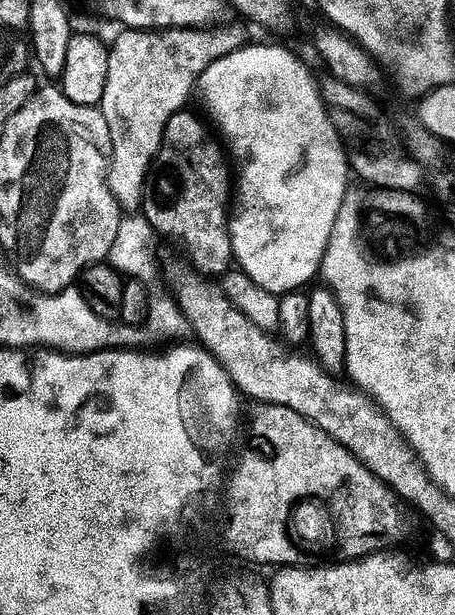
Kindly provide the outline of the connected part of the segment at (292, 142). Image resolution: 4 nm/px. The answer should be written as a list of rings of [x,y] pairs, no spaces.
[[[246,44],[244,49],[235,51],[207,67],[203,71],[199,82],[199,97],[205,100],[205,109],[213,116],[215,124],[221,128],[220,136],[229,140],[229,145],[233,148],[233,153],[239,160],[245,161],[245,166],[241,169],[241,182],[235,185],[235,197],[237,193],[237,206],[232,206],[231,216],[228,218],[229,231],[228,239],[233,244],[233,259],[239,266],[241,272],[250,277],[259,288],[276,295],[295,293],[306,288],[305,284],[314,276],[320,274],[323,263],[324,252],[327,251],[328,239],[331,231],[335,227],[335,219],[343,207],[349,189],[349,158],[345,152],[345,146],[341,144],[341,137],[337,134],[337,128],[329,118],[329,113],[325,109],[325,101],[321,98],[318,78],[313,78],[307,70],[301,66],[301,61],[289,49],[284,49],[281,45],[253,45]]]

